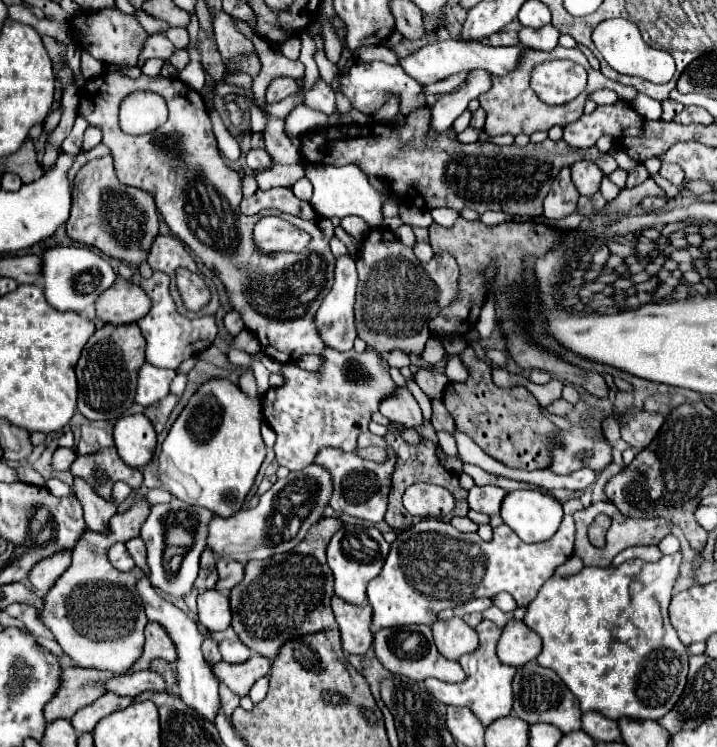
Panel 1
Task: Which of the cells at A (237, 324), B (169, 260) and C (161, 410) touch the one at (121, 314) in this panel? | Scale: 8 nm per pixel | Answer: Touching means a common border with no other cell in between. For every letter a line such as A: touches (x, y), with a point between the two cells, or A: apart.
A: apart
B: apart
C: apart

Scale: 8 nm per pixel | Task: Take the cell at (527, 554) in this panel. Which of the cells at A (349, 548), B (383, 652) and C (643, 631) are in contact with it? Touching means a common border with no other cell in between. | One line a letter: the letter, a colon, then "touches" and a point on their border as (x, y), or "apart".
A: touches (377, 575)
B: touches (384, 628)
C: touches (539, 589)

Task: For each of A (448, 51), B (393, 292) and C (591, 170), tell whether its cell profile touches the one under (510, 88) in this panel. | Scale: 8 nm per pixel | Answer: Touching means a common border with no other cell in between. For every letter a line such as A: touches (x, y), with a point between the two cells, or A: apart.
A: touches (515, 69)
B: apart
C: apart

